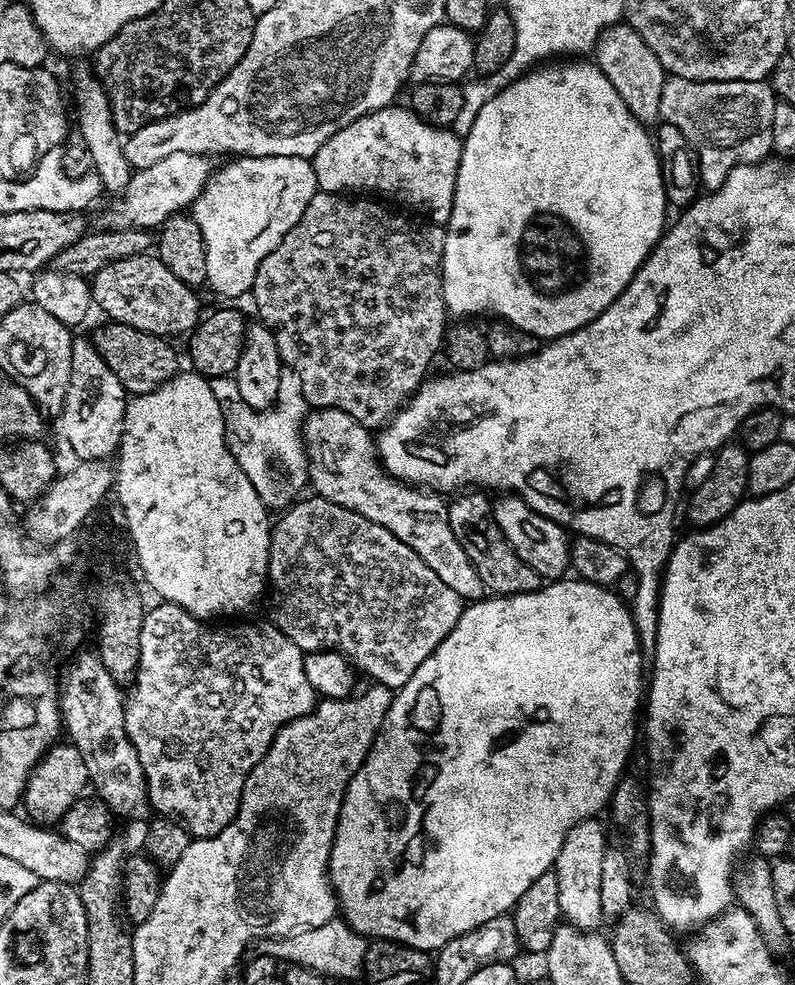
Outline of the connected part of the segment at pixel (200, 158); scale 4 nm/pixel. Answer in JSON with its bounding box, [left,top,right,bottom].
[104,152,214,230]

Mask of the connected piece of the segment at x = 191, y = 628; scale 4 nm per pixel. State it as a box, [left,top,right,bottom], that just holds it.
[124,601,318,838]

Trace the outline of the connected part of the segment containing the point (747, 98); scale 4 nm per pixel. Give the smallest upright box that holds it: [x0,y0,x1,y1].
[660,76,778,192]

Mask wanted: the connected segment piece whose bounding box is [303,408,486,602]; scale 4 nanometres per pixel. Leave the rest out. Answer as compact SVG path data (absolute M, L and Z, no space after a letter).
M317 408L309 411L304 420L304 451L308 454L308 478L310 488L313 493L338 506L346 506L346 510L354 510L354 514L362 514L362 518L370 518L370 522L378 522L394 538L406 542L454 594L458 594L460 599L465 602L475 602L485 599L486 590L482 586L482 578L478 578L478 570L466 558L466 550L454 538L454 530L450 530L448 521L448 504L443 495L437 494L431 490L425 490L420 486L413 486L405 481L397 480L384 469L378 451L377 441L369 429L364 428L350 414L346 414L337 408Z

